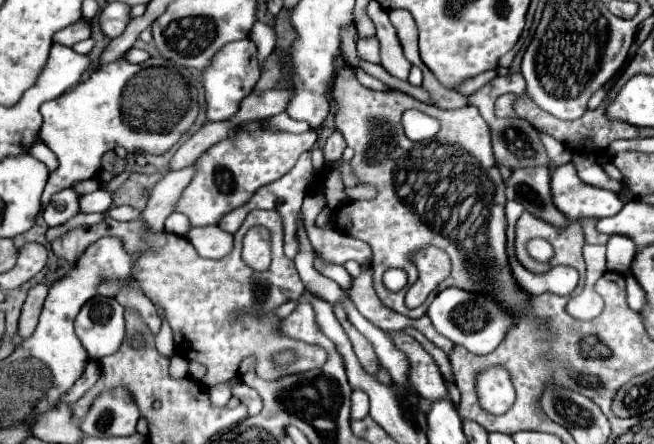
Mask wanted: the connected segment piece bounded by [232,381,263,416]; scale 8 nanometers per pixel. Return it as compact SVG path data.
M242 381L234 383L232 395L236 395L248 407L250 416L258 415L262 411L263 404L260 395L254 389L250 389L248 385L244 385Z

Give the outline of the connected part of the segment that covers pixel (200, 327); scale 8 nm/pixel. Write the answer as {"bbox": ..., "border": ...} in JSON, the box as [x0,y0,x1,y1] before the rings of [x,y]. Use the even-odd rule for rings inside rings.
{"bbox":[52,211,326,383],"border":[[[250,211],[242,227],[234,233],[232,253],[222,259],[200,257],[188,239],[178,237],[174,233],[164,231],[158,235],[150,235],[150,233],[144,233],[144,225],[140,225],[140,221],[120,223],[108,215],[92,227],[76,227],[76,229],[70,229],[66,235],[54,239],[52,251],[70,263],[76,263],[76,259],[84,253],[88,245],[92,245],[94,241],[106,235],[120,237],[130,253],[132,251],[140,253],[140,257],[136,259],[136,269],[132,271],[130,279],[138,281],[142,291],[154,303],[162,305],[174,333],[176,351],[178,349],[194,351],[194,353],[182,353],[182,355],[188,361],[204,363],[208,371],[222,371],[222,379],[220,379],[222,383],[234,377],[234,371],[240,367],[240,361],[248,355],[256,355],[260,359],[272,361],[276,353],[294,351],[296,361],[292,361],[288,369],[296,369],[296,371],[288,371],[288,373],[304,373],[308,369],[320,367],[326,361],[324,349],[316,345],[306,345],[300,341],[260,341],[260,337],[226,337],[226,317],[230,317],[232,311],[246,309],[254,315],[260,315],[260,309],[262,309],[266,315],[272,315],[274,307],[290,299],[300,299],[305,291],[294,261],[284,255],[283,223],[278,211]],[[258,225],[270,229],[272,265],[266,273],[250,271],[248,265],[240,259],[242,237],[246,235],[250,227],[258,227]]]}

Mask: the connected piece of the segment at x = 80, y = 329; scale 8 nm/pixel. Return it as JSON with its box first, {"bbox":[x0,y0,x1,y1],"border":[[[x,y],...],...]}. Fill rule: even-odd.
{"bbox":[76,297,124,359],"border":[[[96,297],[88,301],[76,317],[76,335],[86,347],[90,359],[116,353],[124,339],[124,307],[112,297]]]}

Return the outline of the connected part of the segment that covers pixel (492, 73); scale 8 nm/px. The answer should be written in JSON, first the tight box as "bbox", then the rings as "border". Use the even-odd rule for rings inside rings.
{"bbox":[455,69,497,96],"border":[[[496,69],[486,71],[472,79],[467,79],[462,82],[455,90],[462,93],[465,96],[470,96],[489,83],[493,78],[497,76]]]}

